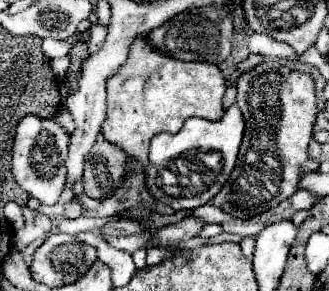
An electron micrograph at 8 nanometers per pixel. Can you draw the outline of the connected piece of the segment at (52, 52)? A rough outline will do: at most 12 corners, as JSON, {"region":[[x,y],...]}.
{"region":[[43,40],[43,53],[51,60],[68,55],[72,45]]}

